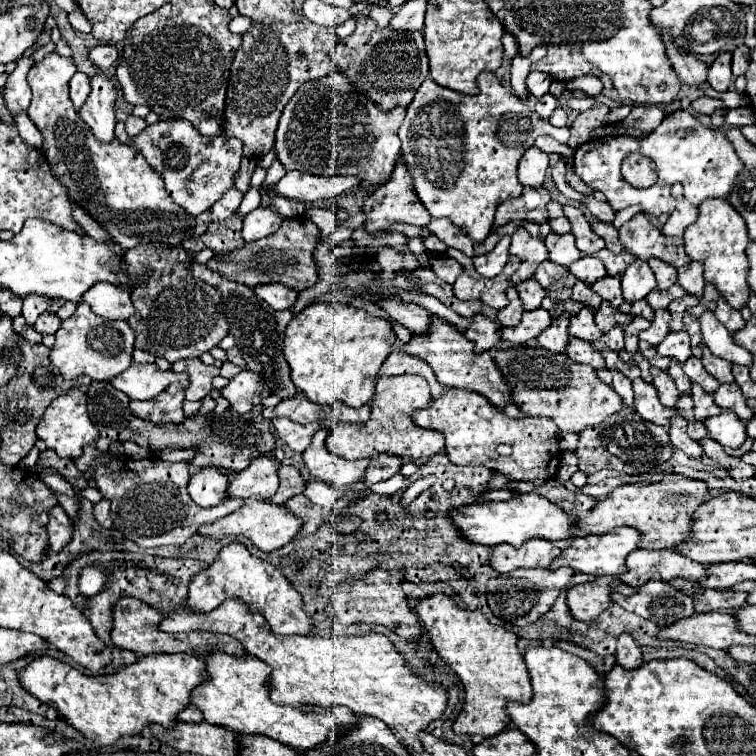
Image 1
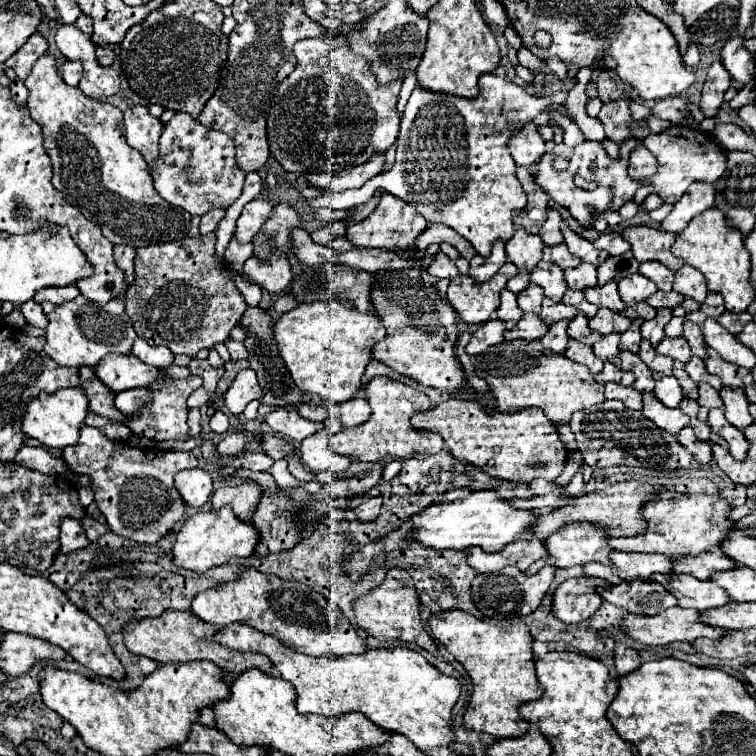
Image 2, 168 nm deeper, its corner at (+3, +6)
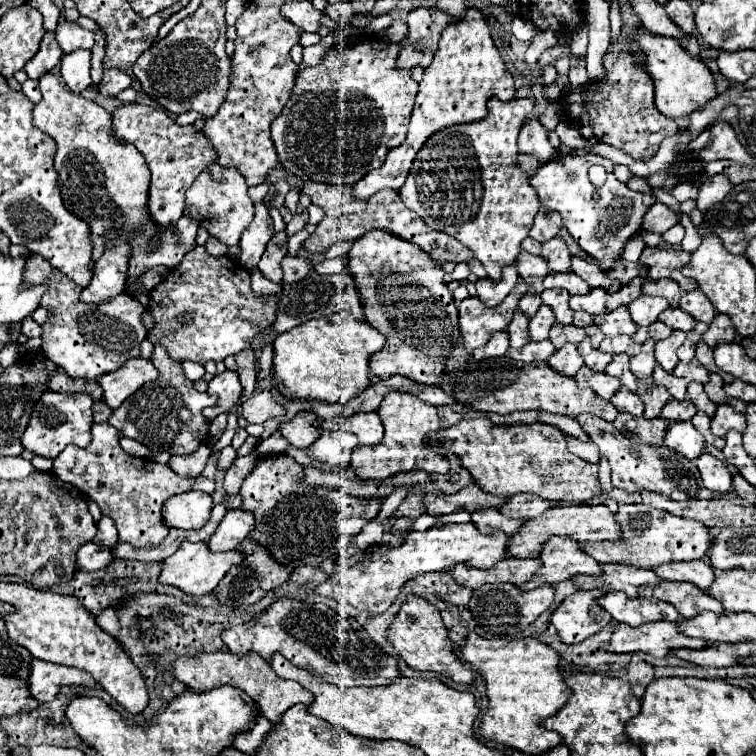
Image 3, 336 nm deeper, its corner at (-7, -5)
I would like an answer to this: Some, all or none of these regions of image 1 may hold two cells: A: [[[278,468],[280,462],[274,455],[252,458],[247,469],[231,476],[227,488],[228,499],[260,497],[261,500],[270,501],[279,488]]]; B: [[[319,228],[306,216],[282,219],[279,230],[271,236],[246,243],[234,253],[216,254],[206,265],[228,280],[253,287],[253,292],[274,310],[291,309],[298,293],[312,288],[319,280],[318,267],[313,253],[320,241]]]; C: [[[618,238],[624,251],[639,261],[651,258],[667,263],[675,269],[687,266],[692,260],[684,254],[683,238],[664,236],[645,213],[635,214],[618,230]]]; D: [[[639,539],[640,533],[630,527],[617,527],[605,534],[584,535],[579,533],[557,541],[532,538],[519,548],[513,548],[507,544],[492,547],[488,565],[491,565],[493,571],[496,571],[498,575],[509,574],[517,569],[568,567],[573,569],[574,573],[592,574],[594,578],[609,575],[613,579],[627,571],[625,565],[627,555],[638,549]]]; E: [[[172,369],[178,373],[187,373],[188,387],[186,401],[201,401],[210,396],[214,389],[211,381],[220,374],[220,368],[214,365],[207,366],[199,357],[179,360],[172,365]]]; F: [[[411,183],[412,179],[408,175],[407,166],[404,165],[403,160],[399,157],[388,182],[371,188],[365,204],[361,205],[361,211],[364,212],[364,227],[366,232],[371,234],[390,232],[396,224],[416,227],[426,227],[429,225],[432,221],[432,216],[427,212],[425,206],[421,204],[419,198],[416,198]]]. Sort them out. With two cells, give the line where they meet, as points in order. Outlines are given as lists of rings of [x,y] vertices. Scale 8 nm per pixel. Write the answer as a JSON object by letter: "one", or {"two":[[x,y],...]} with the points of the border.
{"A":"one","B":{"two":[[253,287],[258,283],[279,281],[289,285],[297,293]]},"C":"one","D":{"two":[[553,541],[552,543],[559,549],[559,554],[549,565],[550,568]]},"E":"one","F":"one"}

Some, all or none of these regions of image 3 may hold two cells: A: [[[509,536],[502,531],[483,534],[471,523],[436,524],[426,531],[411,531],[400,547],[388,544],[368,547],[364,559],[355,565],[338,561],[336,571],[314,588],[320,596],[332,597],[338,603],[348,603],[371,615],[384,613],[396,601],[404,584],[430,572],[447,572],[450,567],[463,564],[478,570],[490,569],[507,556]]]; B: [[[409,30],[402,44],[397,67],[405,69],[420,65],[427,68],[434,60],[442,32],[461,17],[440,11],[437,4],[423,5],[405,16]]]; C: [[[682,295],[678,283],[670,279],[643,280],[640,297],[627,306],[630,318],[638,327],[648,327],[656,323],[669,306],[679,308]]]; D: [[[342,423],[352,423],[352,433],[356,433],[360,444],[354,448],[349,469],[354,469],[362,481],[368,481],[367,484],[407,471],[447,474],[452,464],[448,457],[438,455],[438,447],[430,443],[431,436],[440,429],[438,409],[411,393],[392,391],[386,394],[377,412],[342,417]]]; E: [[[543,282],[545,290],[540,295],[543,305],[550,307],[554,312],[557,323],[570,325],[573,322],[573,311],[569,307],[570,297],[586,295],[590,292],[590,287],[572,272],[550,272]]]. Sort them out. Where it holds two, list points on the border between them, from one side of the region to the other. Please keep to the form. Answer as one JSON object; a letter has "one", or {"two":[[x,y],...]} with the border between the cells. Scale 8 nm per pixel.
{"A":"one","B":"one","C":{"two":[[641,294],[661,296],[669,305]]},"D":{"two":[[378,411],[384,429],[382,440],[374,445],[360,445]]},"E":{"two":[[545,289],[565,289],[571,295]]}}

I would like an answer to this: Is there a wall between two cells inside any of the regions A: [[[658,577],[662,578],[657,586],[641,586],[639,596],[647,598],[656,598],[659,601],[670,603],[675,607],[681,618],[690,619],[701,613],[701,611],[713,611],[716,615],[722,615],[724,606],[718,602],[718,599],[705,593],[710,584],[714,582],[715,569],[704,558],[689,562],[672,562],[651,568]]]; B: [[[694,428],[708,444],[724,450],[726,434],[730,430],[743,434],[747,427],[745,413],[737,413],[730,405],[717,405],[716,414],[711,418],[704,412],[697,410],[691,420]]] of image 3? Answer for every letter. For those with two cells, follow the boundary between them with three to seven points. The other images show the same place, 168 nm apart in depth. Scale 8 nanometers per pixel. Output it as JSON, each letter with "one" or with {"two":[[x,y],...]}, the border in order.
{"A":{"two":[[662,580],[688,581],[704,590]]},"B":{"two":[[711,418],[711,432],[724,438]]}}

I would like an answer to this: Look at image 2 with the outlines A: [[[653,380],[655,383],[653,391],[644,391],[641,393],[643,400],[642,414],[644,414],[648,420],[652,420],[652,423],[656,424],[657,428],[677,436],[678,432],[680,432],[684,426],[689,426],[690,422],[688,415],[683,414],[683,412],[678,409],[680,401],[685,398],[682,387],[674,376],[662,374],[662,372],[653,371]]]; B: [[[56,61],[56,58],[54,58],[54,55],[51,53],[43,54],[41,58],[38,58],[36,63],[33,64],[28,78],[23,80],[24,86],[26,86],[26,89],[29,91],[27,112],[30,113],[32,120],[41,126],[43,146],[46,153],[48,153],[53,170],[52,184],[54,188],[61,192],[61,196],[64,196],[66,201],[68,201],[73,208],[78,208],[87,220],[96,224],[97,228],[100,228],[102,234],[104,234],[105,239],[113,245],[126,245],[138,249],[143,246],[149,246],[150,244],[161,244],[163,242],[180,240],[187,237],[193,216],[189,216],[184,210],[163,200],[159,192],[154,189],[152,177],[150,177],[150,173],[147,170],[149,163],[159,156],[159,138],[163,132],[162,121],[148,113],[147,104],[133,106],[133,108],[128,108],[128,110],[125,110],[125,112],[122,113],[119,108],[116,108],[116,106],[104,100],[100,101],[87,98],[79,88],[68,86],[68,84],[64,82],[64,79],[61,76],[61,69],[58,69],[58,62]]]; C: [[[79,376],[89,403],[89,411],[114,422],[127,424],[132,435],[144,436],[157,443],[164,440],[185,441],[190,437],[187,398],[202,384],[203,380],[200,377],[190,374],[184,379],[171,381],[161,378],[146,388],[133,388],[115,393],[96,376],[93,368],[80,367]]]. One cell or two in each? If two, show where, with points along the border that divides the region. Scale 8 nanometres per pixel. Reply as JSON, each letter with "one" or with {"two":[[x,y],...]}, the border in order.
{"A":{"two":[[653,391],[652,394],[661,403],[677,408]]},"B":{"two":[[123,113],[124,139],[149,162]]},"C":{"two":[[117,393],[113,398],[113,405],[128,417],[127,423]]}}

